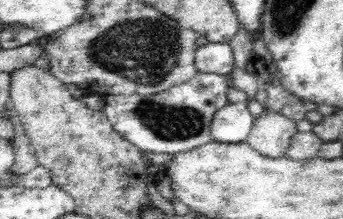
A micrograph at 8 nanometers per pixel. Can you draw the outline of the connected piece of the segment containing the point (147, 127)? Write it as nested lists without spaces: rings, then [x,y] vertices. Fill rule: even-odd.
[[[197,72],[187,82],[152,95],[107,95],[102,110],[114,130],[140,150],[152,153],[186,153],[211,140],[211,121],[216,111],[228,105],[230,80],[216,72]]]

